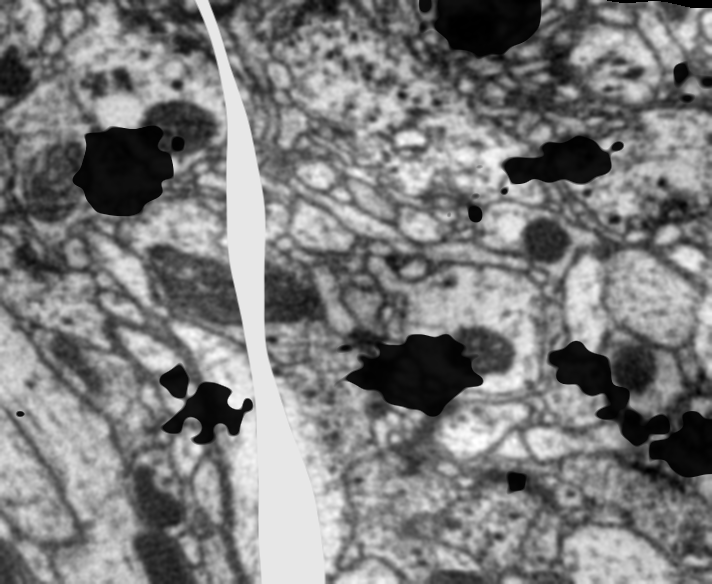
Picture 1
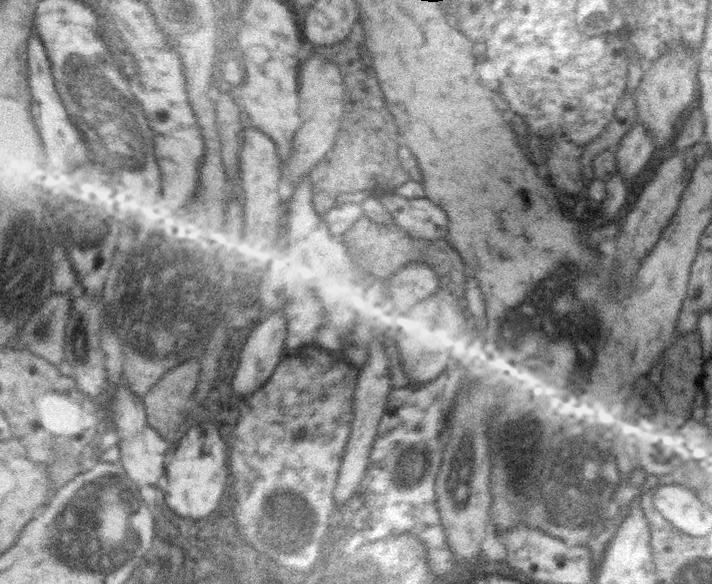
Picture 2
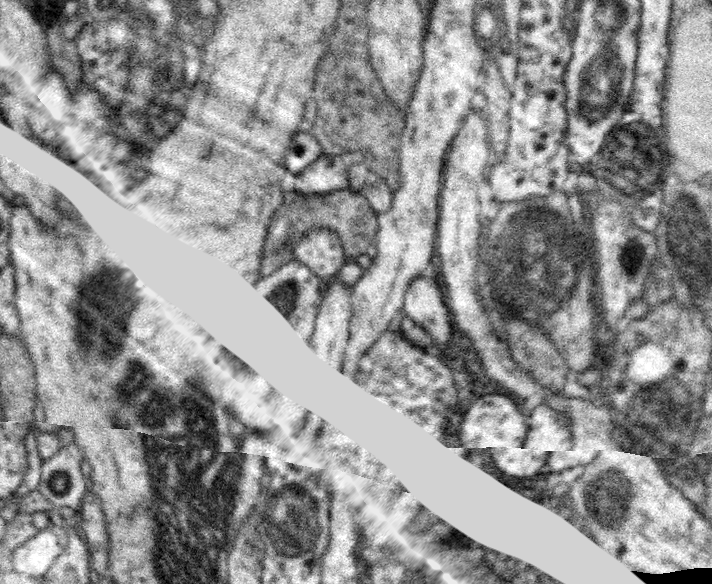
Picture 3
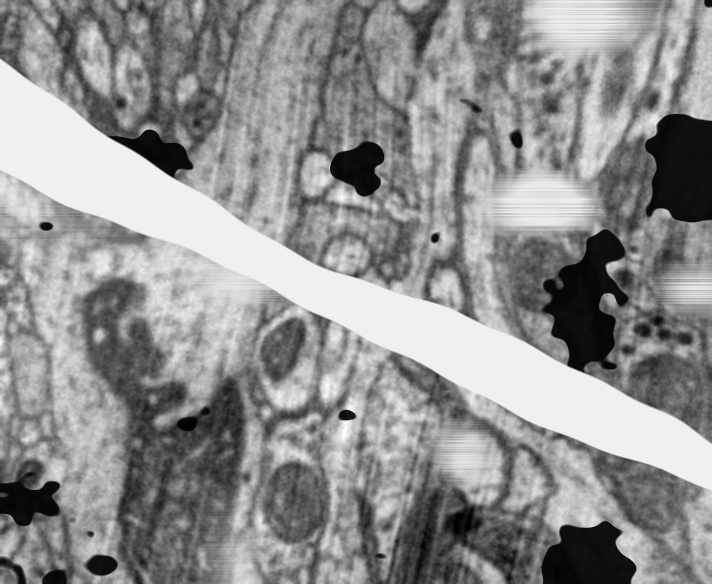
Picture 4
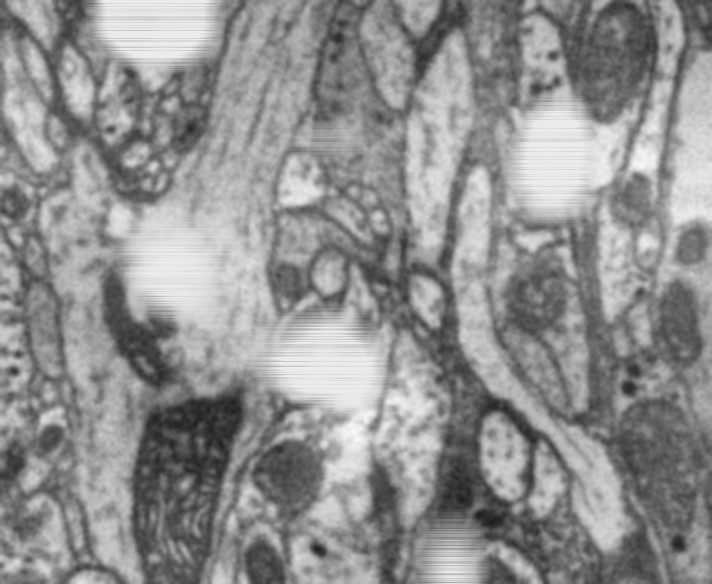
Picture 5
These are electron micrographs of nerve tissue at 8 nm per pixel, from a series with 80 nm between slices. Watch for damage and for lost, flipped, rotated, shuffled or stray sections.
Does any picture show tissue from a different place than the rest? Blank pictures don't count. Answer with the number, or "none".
1

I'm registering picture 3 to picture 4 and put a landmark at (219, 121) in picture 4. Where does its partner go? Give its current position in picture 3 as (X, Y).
(190, 111)

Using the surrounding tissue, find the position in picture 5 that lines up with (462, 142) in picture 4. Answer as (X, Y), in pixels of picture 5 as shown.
(458, 163)

